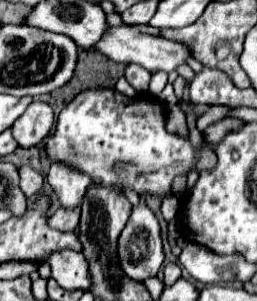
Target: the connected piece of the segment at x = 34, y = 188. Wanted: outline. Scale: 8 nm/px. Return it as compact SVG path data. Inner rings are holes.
M21 165L17 169L19 169L19 179L21 179L19 187L23 189L25 197L31 199L33 195L37 195L43 189L43 177L31 165Z

